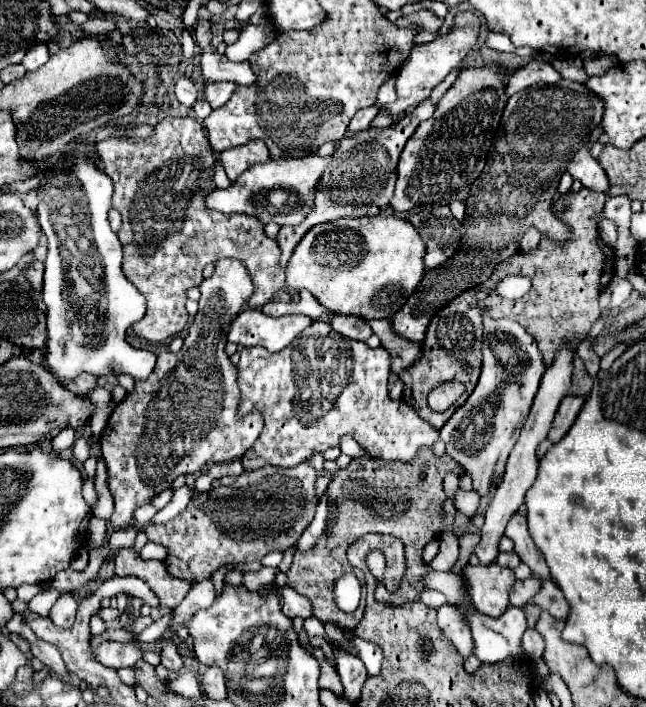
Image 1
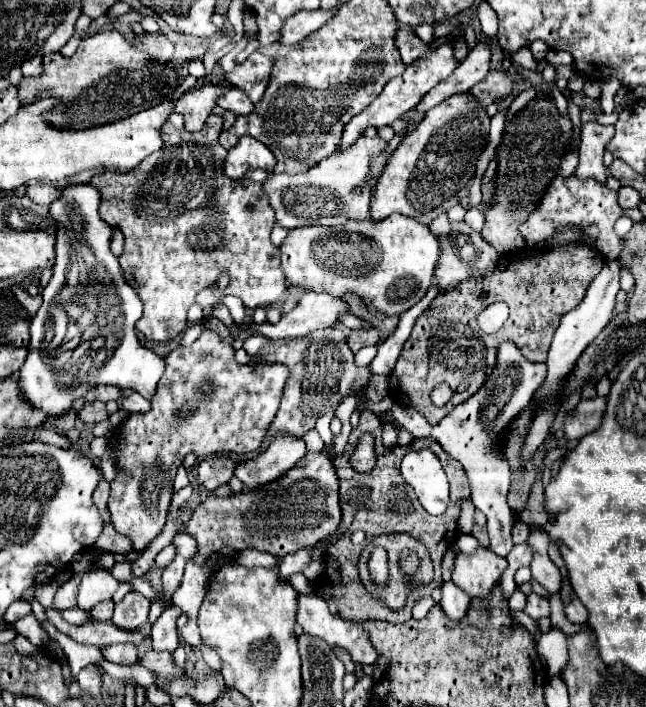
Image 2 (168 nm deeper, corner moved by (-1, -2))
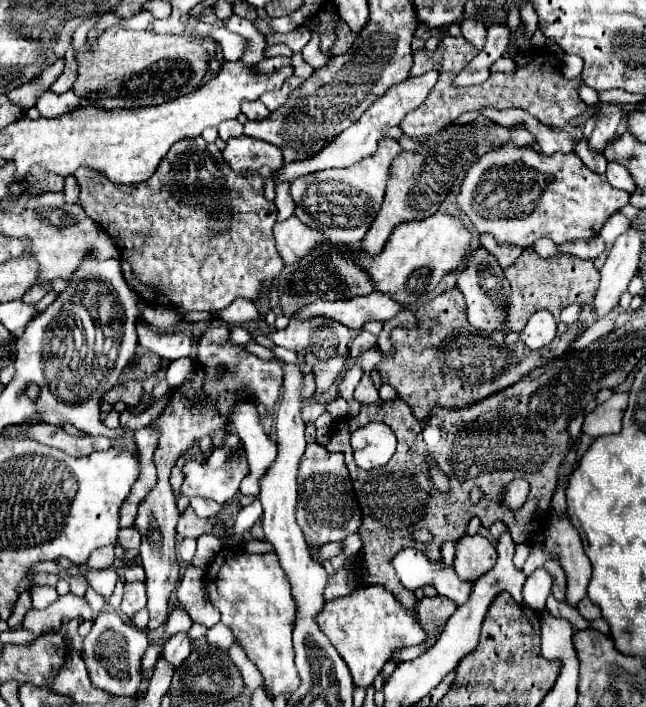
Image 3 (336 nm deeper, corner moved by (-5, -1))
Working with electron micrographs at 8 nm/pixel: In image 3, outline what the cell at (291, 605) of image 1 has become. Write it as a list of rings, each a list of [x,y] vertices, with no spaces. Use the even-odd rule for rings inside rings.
[[[383,586],[357,588],[347,596],[329,600],[315,620],[347,662],[355,686],[369,686],[393,650],[415,646],[425,640],[425,632],[419,626],[415,612],[407,612]]]

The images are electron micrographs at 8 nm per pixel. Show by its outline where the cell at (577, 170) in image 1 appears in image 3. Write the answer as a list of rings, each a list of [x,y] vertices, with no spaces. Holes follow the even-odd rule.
[[[447,32],[441,34],[441,42],[437,46],[435,52],[429,50],[417,50],[413,54],[413,76],[419,76],[427,70],[433,68],[433,60],[441,58],[441,66],[439,66],[439,80],[435,84],[435,88],[431,90],[431,94],[427,96],[427,100],[421,104],[419,110],[409,112],[403,120],[401,120],[401,130],[409,136],[409,138],[427,138],[433,136],[435,132],[443,130],[447,124],[451,124],[453,120],[457,120],[461,114],[471,112],[471,110],[481,110],[481,108],[495,108],[495,110],[505,110],[505,108],[523,108],[529,114],[533,114],[541,124],[547,124],[552,127],[564,127],[572,119],[581,115],[585,111],[597,116],[597,126],[591,132],[589,138],[589,148],[595,152],[603,152],[607,142],[611,138],[615,138],[619,122],[621,122],[621,106],[615,104],[607,104],[599,109],[593,109],[591,106],[583,104],[577,96],[577,88],[581,86],[581,80],[565,80],[559,74],[559,60],[551,54],[545,52],[535,52],[533,60],[529,66],[525,68],[517,68],[515,74],[491,74],[487,82],[483,82],[481,86],[471,86],[471,88],[457,88],[453,86],[453,78],[457,76],[457,72],[461,70],[461,56],[475,56],[477,48],[467,42],[463,36],[451,36]],[[547,64],[553,64],[553,68],[549,68]]]

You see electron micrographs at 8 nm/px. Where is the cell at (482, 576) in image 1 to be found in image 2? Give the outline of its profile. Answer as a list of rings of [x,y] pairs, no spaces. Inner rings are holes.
[[[477,547],[473,553],[457,553],[453,583],[469,597],[487,597],[501,573],[507,569],[507,559],[495,555],[491,549]]]

